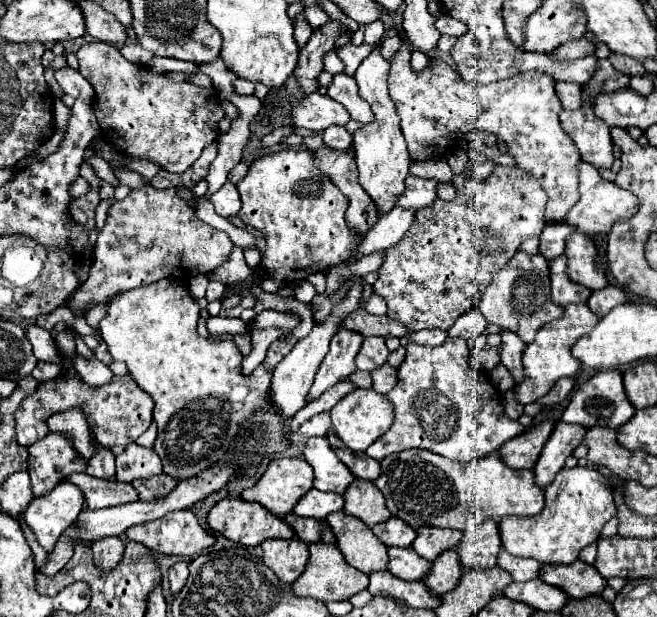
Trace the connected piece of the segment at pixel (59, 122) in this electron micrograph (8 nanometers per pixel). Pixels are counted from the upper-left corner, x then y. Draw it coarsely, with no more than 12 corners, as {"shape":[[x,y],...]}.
{"shape":[[56,102],[56,126],[66,130],[70,120],[70,108]]}

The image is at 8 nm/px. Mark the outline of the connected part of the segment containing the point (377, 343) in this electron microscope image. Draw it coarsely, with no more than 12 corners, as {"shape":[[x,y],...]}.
{"shape":[[370,336],[356,356],[358,370],[372,372],[388,358],[384,338]]}

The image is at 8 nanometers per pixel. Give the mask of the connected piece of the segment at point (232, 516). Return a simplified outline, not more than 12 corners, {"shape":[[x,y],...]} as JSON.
{"shape":[[220,500],[212,530],[242,546],[292,538],[294,530],[264,506]]}

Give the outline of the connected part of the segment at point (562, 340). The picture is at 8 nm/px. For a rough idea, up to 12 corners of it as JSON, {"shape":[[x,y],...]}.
{"shape":[[570,304],[524,350],[516,402],[546,396],[558,378],[576,376],[570,354],[598,324],[588,304]]}

